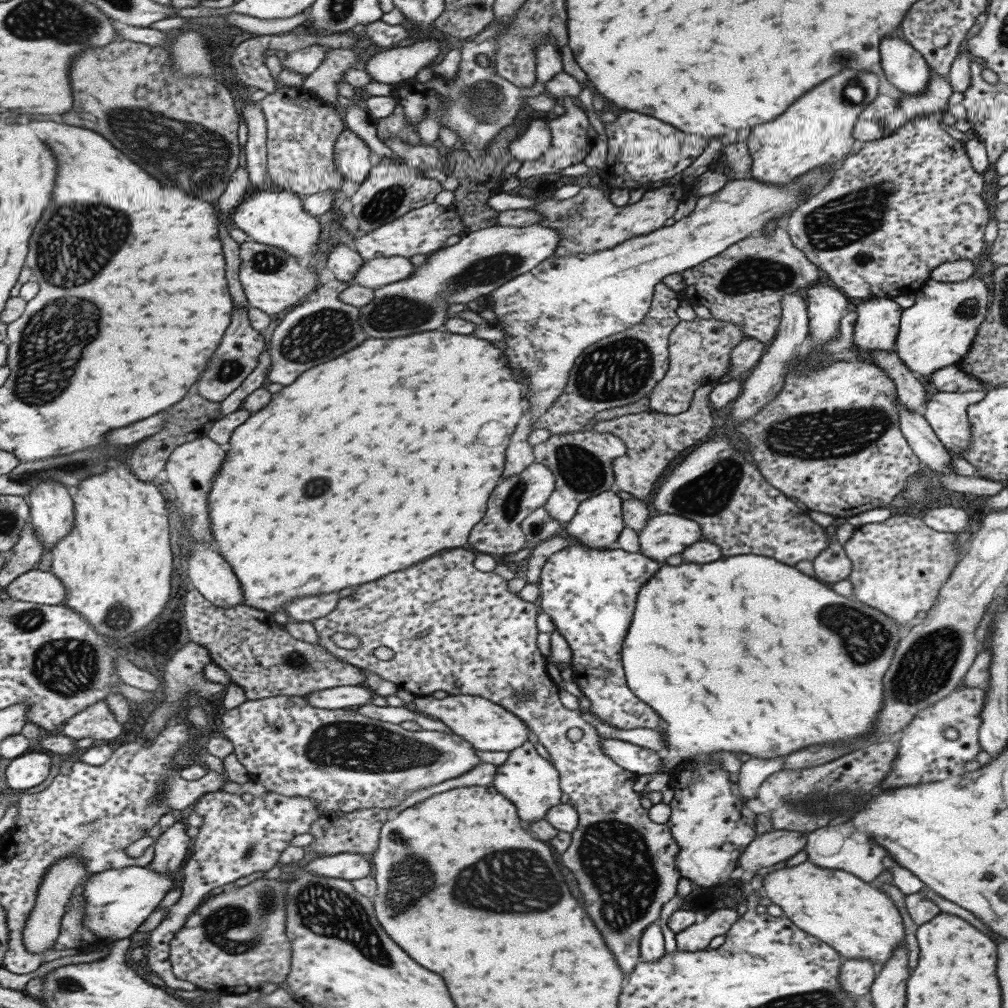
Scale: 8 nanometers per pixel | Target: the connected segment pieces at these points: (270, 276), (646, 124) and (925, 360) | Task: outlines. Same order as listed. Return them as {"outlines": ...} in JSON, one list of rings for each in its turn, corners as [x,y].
{"outlines":[[[[256,242],[239,244],[239,282],[247,304],[265,314],[277,314],[287,306],[294,307],[305,294],[318,286],[318,274],[309,266],[299,266],[299,260],[284,250]]],[[[623,112],[615,122],[603,125],[607,137],[607,154],[605,166],[597,175],[610,189],[636,188],[643,182],[662,181],[679,175],[703,152],[708,141],[707,138],[685,134],[670,124],[637,112]]],[[[971,275],[967,280],[959,282],[927,279],[922,288],[915,292],[914,303],[901,311],[894,352],[907,369],[917,376],[924,376],[929,381],[935,370],[955,365],[967,354],[973,337],[987,314],[988,302],[990,302],[989,291],[977,275]]]]}

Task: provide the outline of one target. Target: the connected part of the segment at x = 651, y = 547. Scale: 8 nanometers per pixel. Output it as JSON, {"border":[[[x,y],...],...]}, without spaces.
{"border":[[[674,514],[649,517],[643,530],[638,532],[639,548],[643,556],[658,561],[679,554],[686,546],[701,540],[699,525]]]}

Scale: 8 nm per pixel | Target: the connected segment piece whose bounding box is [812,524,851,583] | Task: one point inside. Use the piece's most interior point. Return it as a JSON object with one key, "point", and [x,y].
{"point":[831,565]}

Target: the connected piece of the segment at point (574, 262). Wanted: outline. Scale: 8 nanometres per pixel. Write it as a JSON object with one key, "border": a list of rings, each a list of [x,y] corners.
{"border":[[[835,161],[824,169],[799,176],[797,183],[789,183],[786,186],[761,183],[751,177],[727,180],[720,190],[699,197],[693,210],[687,216],[671,221],[654,232],[633,236],[613,248],[591,254],[578,252],[569,256],[548,257],[536,264],[535,268],[531,268],[531,272],[519,274],[487,294],[491,296],[487,302],[487,308],[492,308],[496,314],[493,323],[505,332],[503,356],[505,356],[508,367],[513,370],[511,374],[513,376],[521,375],[528,380],[527,386],[525,386],[527,390],[523,390],[523,394],[527,392],[527,396],[529,396],[527,412],[521,416],[521,420],[515,428],[515,434],[511,436],[509,450],[505,450],[505,468],[503,468],[503,476],[500,480],[517,475],[534,463],[532,447],[527,443],[527,436],[533,430],[532,424],[561,394],[575,358],[585,347],[591,346],[596,340],[626,331],[631,325],[637,324],[647,314],[653,287],[661,282],[661,279],[667,274],[694,267],[705,259],[718,255],[719,252],[730,247],[731,244],[735,244],[738,240],[761,233],[761,229],[767,222],[774,218],[779,218],[779,222],[784,223],[790,212],[806,199],[804,190],[810,186],[819,186],[817,188],[819,190],[825,186],[842,161]]]}

